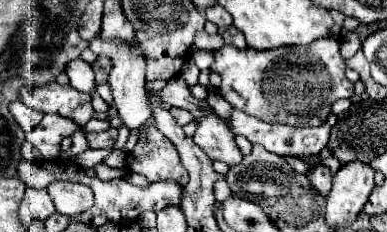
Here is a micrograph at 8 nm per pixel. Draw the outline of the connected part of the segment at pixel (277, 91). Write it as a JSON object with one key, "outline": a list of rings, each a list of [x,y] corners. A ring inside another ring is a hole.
{"outline":[[[337,35],[317,39],[315,43],[297,49],[277,47],[271,51],[255,51],[251,47],[237,49],[225,45],[219,51],[213,51],[213,57],[215,61],[211,65],[211,71],[221,75],[219,93],[223,95],[223,99],[231,107],[263,121],[279,121],[291,125],[291,117],[295,117],[297,123],[293,123],[293,127],[297,127],[301,125],[305,115],[305,125],[311,123],[311,119],[319,119],[319,123],[323,125],[327,115],[331,113],[331,105],[341,97],[353,95],[353,83],[345,77],[345,59],[339,55]],[[293,71],[299,71],[301,75],[293,77]]]}

